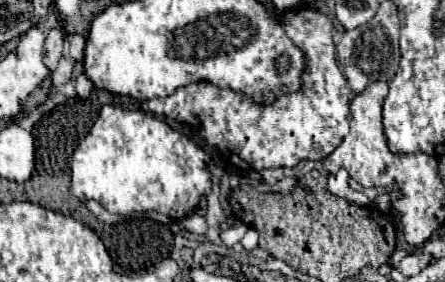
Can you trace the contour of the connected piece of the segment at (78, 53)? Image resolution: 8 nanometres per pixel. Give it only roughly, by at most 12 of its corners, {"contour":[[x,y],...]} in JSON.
{"contour":[[70,36],[70,54],[76,62],[84,56],[84,36]]}

